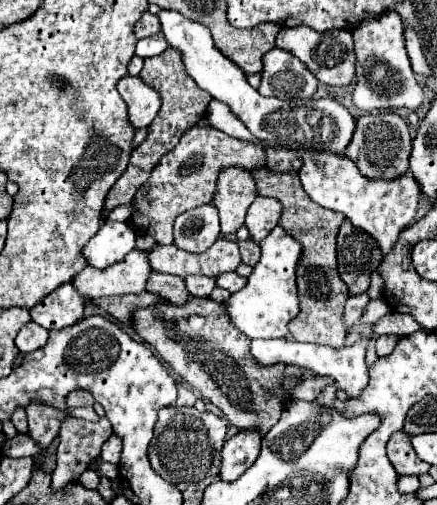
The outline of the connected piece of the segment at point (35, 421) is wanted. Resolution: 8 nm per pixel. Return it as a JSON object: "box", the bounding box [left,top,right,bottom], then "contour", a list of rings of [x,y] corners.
{"box":[26,403,68,455],"contour":[[[34,403],[28,405],[26,413],[28,413],[28,427],[30,427],[28,435],[40,447],[40,455],[44,455],[48,445],[58,435],[60,425],[62,425],[64,417],[68,417],[68,413],[46,407],[46,405],[34,405]]]}

